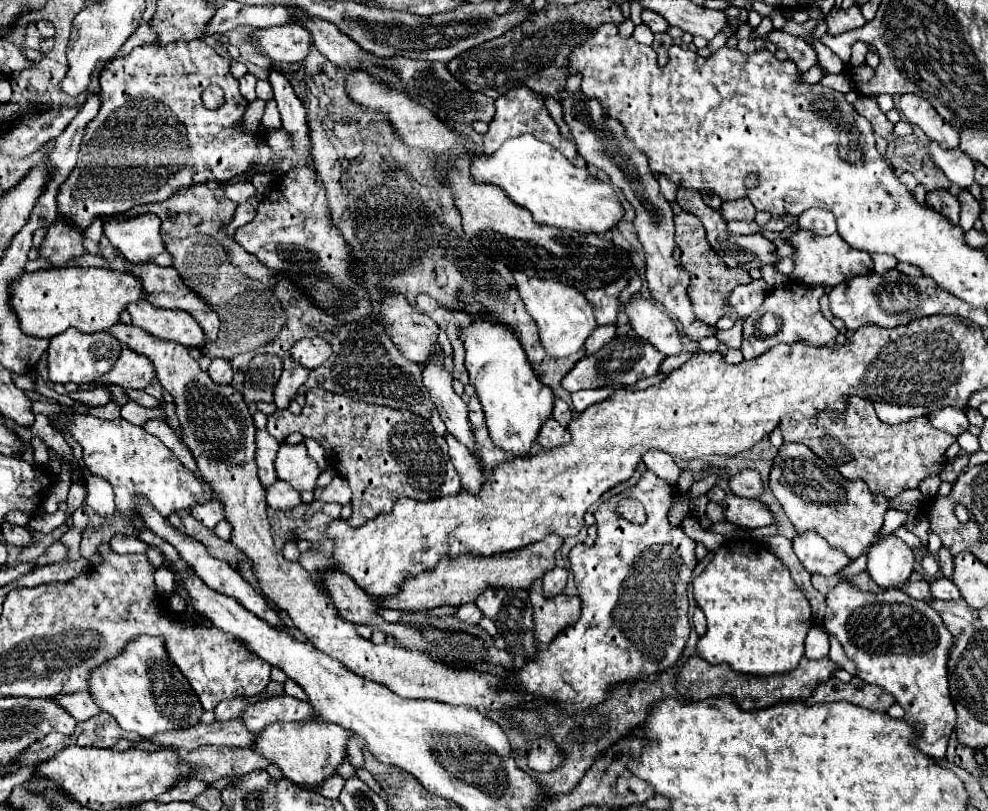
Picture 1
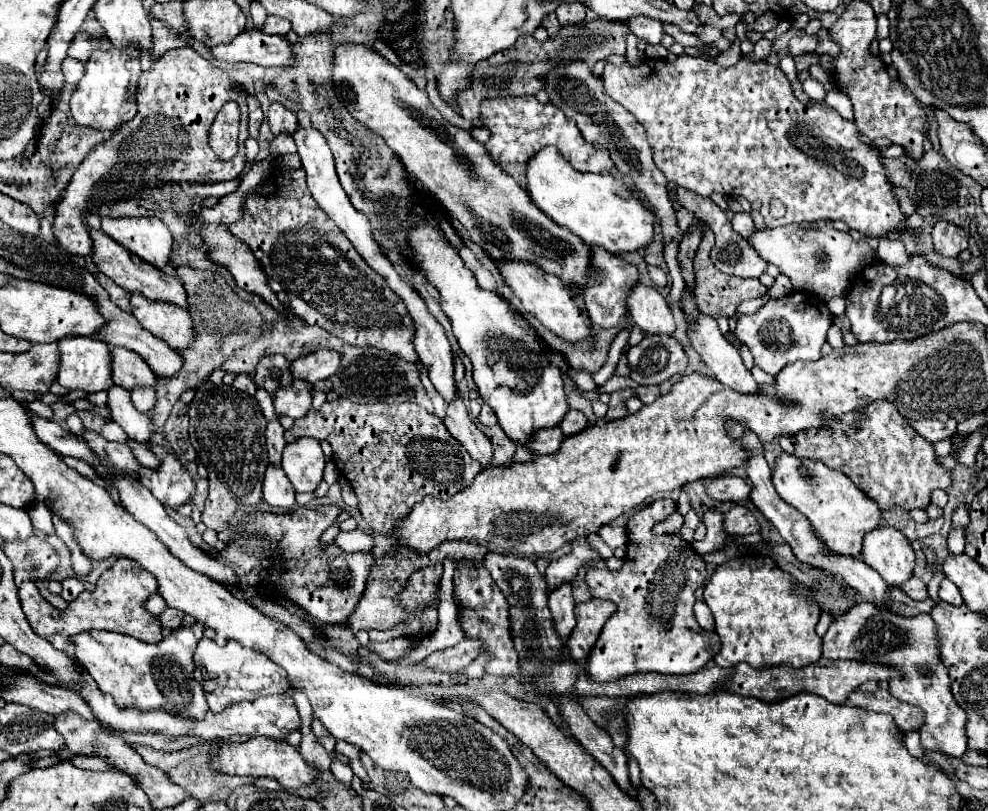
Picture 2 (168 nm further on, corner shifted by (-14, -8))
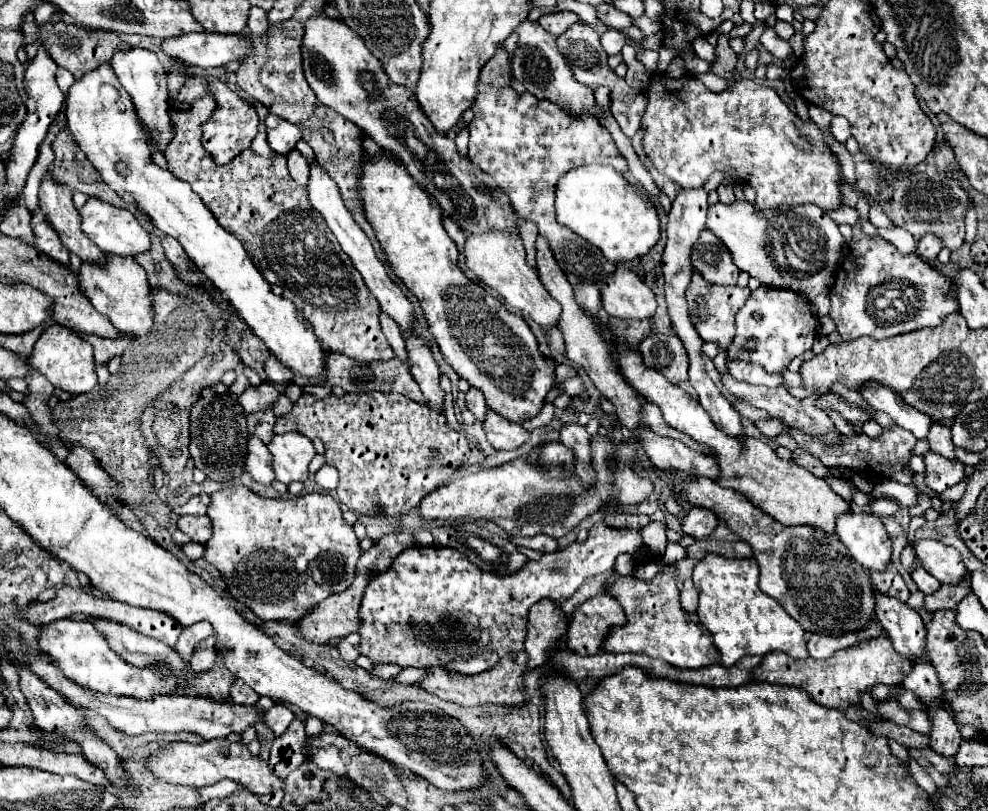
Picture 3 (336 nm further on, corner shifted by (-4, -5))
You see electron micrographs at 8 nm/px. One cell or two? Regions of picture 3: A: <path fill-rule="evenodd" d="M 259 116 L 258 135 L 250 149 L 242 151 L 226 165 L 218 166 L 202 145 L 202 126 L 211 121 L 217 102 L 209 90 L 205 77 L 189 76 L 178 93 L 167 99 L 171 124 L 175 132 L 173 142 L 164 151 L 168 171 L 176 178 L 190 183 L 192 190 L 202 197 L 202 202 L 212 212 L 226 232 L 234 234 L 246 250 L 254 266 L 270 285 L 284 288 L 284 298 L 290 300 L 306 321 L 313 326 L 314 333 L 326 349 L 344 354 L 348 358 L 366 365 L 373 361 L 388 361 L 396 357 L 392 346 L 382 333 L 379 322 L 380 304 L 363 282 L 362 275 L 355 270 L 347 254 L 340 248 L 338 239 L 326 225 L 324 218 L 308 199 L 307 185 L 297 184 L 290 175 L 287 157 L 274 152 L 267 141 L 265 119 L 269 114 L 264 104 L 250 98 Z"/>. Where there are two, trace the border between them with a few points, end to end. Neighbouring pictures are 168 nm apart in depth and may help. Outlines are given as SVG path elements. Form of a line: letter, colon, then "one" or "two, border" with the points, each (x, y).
A: one

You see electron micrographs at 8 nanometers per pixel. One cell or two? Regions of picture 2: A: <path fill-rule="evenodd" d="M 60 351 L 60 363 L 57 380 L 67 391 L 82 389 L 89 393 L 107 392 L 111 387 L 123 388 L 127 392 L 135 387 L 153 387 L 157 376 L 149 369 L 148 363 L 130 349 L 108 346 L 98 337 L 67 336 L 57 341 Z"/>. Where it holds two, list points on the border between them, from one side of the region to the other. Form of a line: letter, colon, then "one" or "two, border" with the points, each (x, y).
A: two, border (111, 348), (111, 379), (114, 385)

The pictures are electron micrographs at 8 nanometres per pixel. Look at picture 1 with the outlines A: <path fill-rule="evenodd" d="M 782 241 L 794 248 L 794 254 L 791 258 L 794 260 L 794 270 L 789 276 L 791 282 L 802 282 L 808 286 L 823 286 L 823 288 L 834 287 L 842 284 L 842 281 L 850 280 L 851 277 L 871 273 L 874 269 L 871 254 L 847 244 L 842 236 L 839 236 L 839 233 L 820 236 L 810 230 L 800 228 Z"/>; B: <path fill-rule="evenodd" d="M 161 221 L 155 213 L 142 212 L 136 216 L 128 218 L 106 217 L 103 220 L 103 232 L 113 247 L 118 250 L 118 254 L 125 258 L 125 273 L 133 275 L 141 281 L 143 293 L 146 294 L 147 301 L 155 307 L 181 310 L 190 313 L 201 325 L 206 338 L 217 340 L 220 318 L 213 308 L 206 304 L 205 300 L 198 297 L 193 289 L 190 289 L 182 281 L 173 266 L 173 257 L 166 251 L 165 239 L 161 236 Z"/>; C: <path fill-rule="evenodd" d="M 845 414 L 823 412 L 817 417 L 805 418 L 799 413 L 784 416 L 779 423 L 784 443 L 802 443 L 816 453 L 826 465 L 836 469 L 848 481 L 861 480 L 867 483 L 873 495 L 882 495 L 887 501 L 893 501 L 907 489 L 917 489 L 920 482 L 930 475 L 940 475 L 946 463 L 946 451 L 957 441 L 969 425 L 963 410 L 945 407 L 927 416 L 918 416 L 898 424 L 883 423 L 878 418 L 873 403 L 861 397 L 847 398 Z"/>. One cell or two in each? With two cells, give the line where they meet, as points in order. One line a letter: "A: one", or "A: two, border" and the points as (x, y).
A: one
B: two, border (125, 260), (127, 259), (132, 263), (150, 262), (162, 266), (172, 266)
C: two, border (927, 416), (929, 422), (935, 428), (949, 432), (957, 437)

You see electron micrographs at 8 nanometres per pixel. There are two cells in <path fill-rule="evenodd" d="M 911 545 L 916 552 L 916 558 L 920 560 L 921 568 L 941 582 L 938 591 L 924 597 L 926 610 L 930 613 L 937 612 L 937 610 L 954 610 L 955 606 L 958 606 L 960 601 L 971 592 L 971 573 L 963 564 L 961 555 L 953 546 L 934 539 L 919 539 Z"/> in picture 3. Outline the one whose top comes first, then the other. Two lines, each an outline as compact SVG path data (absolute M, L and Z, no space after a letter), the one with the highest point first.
M919 539L911 545L921 568L940 581L941 585L958 583L966 574L967 568L961 555L953 546L934 539Z
M966 571L958 583L941 585L934 594L926 595L925 608L930 613L937 610L954 610L969 592L971 592L971 573Z

